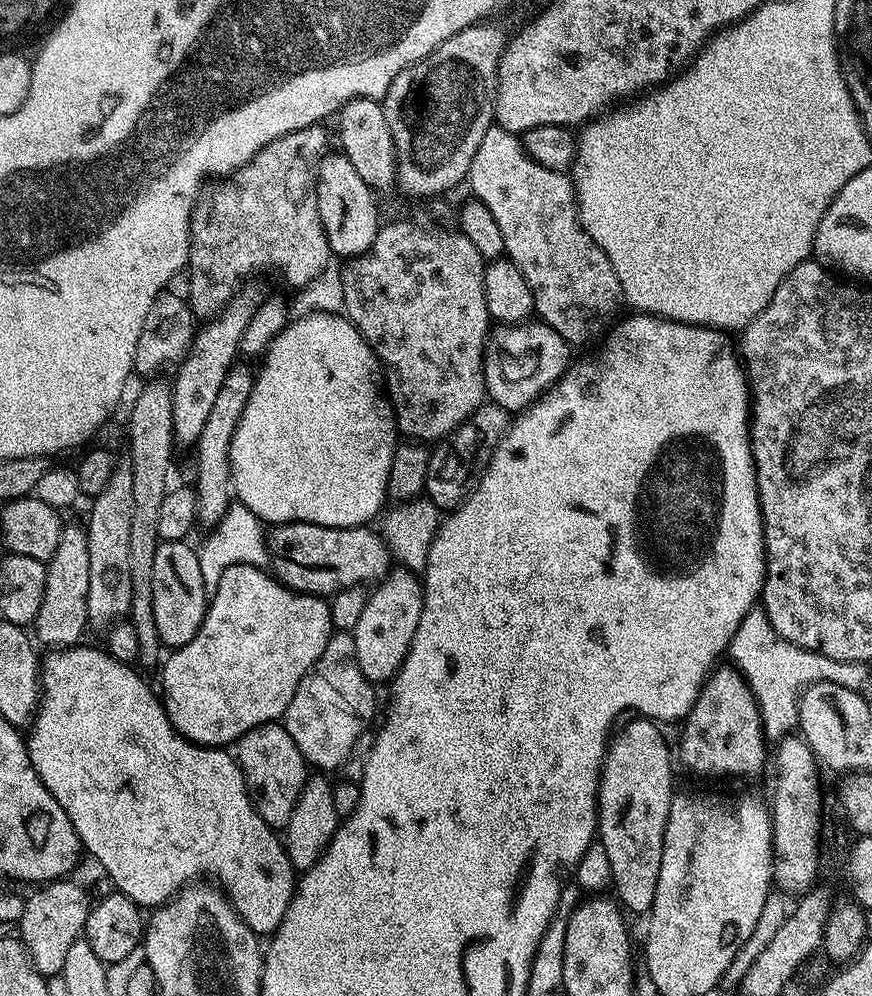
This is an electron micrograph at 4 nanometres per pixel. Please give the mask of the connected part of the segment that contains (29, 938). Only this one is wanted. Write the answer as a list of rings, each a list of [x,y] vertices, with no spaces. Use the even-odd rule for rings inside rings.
[[[68,878],[51,881],[33,892],[36,893],[25,899],[24,910],[18,927],[18,936],[21,943],[27,949],[32,964],[38,969],[40,974],[46,978],[57,977],[61,975],[64,960],[66,960],[66,953],[68,953],[70,946],[83,933],[82,921],[87,916],[90,900],[86,898],[85,892],[87,891],[85,887]]]

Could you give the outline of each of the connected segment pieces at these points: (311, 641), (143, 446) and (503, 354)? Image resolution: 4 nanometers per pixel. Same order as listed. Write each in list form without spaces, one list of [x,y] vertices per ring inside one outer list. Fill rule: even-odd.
[[[235,564],[225,570],[218,586],[211,589],[208,610],[204,614],[204,621],[198,630],[198,634],[194,634],[194,638],[180,648],[169,651],[163,661],[164,692],[162,691],[162,699],[164,709],[168,712],[170,722],[175,726],[176,731],[194,744],[203,744],[209,748],[232,746],[250,730],[254,730],[263,724],[279,721],[283,717],[284,711],[290,706],[290,698],[294,698],[294,690],[298,690],[302,678],[318,662],[322,650],[326,650],[326,642],[334,634],[331,610],[327,599],[310,592],[293,592],[292,589],[285,588],[273,575],[270,575],[267,571],[264,573],[264,571],[263,567],[255,564]]]
[[[160,376],[153,382],[145,384],[148,385],[141,390],[140,396],[134,402],[128,430],[130,442],[130,461],[128,462],[133,477],[134,497],[129,547],[132,598],[128,620],[135,628],[136,638],[138,638],[139,654],[137,661],[139,665],[156,665],[157,667],[162,658],[162,652],[160,656],[162,641],[158,634],[157,623],[154,622],[153,566],[154,554],[157,553],[157,546],[160,543],[161,502],[164,501],[164,493],[168,490],[166,480],[170,472],[175,436],[173,434],[171,381]]]
[[[543,322],[505,324],[491,329],[484,350],[484,390],[487,399],[509,414],[519,414],[539,400],[570,367],[570,346]]]

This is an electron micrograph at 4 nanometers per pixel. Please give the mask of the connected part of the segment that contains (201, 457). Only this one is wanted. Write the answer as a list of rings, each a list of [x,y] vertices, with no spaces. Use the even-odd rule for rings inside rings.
[[[237,362],[227,372],[225,381],[218,390],[217,401],[214,402],[210,415],[206,418],[206,424],[202,433],[194,445],[196,451],[196,518],[201,525],[215,526],[226,514],[230,507],[230,481],[232,467],[229,465],[230,442],[233,440],[234,430],[241,420],[242,410],[252,393],[255,373],[246,362]],[[244,363],[244,364],[243,364]],[[229,496],[229,500],[228,500]]]

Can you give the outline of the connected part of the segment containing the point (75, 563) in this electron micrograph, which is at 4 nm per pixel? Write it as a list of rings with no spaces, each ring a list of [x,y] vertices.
[[[69,523],[62,530],[62,538],[58,538],[58,550],[54,550],[54,554],[46,561],[48,569],[46,570],[46,594],[42,594],[42,610],[38,610],[36,615],[36,623],[34,625],[34,636],[41,645],[45,644],[45,649],[48,650],[59,650],[61,648],[70,648],[81,643],[80,640],[84,636],[84,632],[89,631],[88,626],[88,607],[86,606],[86,593],[90,590],[90,550],[88,549],[88,534],[83,527],[80,528],[76,524]]]

